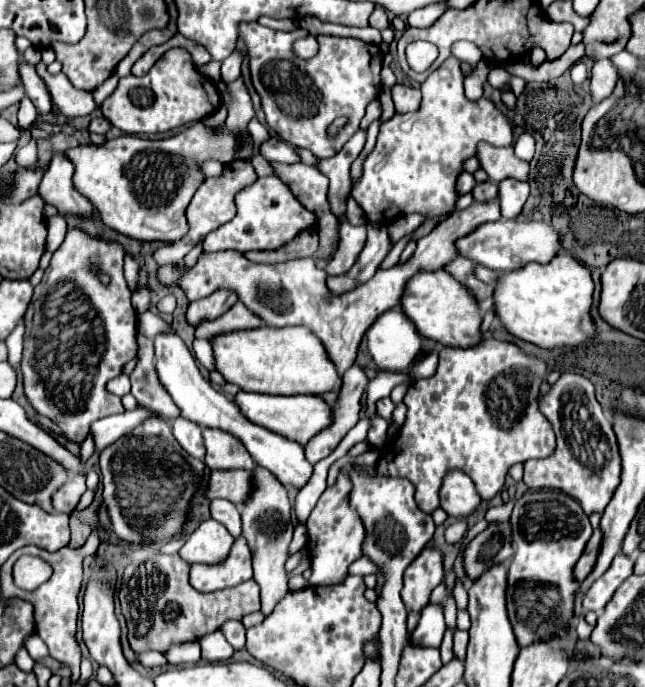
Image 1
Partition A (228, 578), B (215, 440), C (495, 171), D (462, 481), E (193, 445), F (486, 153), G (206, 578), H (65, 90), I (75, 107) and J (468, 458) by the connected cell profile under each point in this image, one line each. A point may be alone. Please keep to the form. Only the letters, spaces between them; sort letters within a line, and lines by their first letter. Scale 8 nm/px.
A G
B
C F
D
E
H I
J

